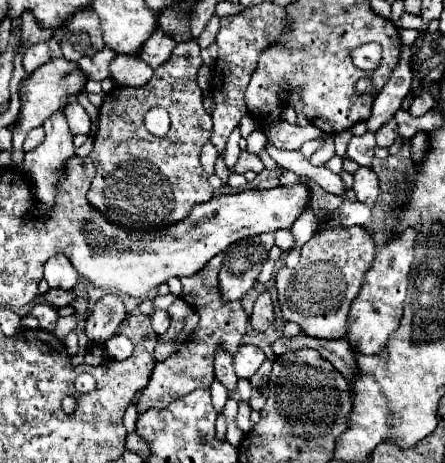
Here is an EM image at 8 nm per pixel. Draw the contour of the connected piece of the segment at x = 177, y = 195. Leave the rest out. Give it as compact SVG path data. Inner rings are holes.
M196 41L180 43L168 61L164 61L150 79L148 85L132 89L116 85L104 99L100 107L100 125L94 137L94 149L90 159L96 167L96 177L88 191L88 203L96 205L104 217L116 225L136 231L152 231L160 227L170 227L172 223L180 223L186 219L196 203L204 203L214 197L214 189L208 183L208 175L200 165L200 149L210 139L212 117L202 107L202 91L196 83L196 73L202 65L200 47ZM152 107L164 107L170 113L172 125L164 137L154 137L144 127L144 115Z

